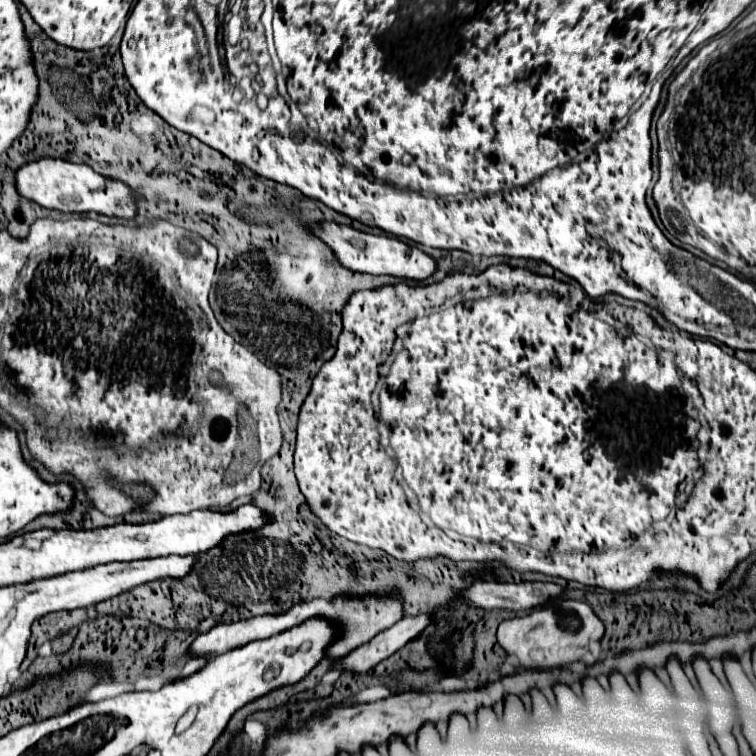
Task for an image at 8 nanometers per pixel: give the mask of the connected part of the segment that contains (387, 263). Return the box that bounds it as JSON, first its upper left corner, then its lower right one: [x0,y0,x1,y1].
[312,222,436,280]

